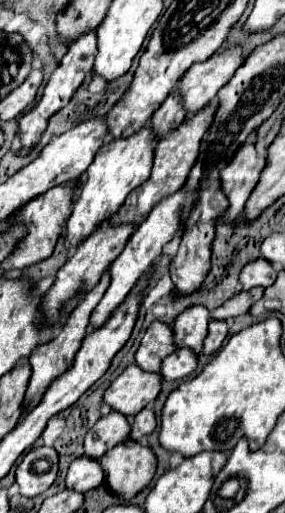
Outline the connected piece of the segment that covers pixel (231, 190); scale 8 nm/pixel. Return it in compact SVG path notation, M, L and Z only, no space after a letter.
M247 139L239 147L235 157L229 161L229 165L221 171L223 191L231 203L225 215L227 221L235 221L235 217L241 215L251 191L259 183L265 165L267 165L267 157L255 151L255 139Z

